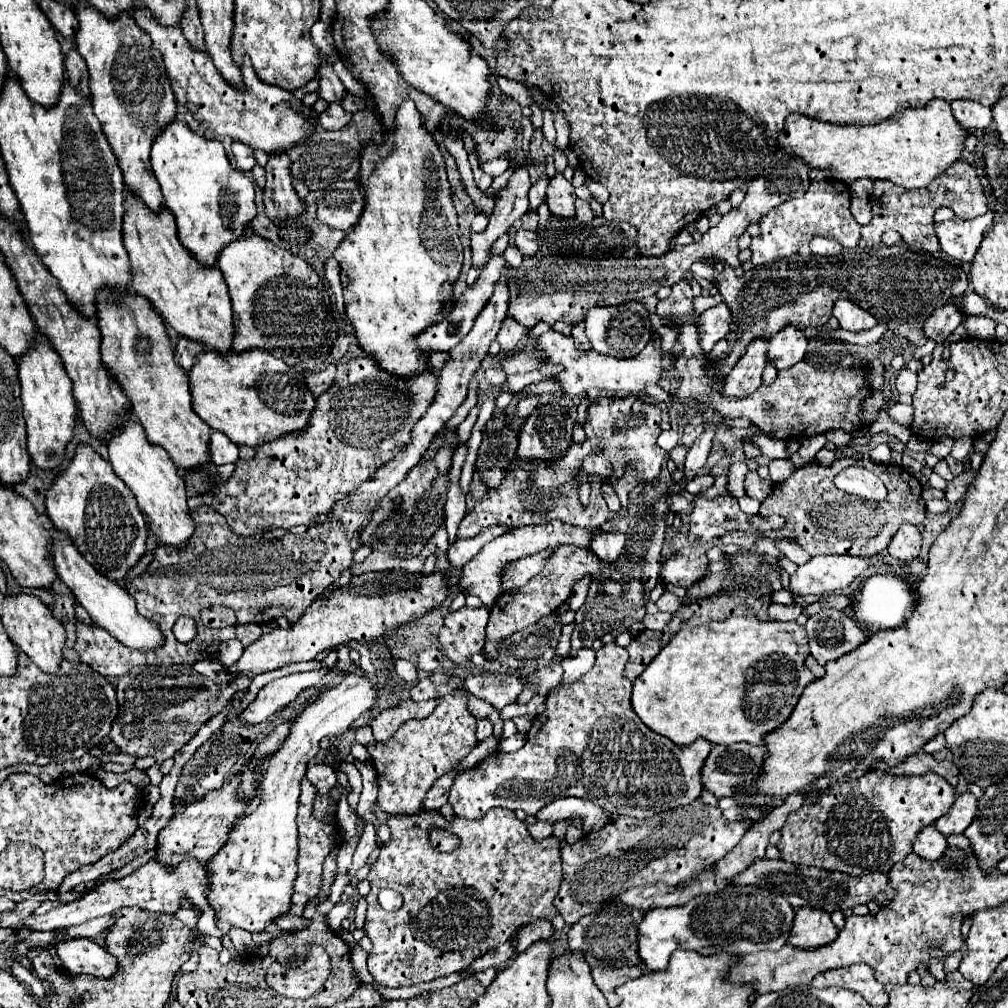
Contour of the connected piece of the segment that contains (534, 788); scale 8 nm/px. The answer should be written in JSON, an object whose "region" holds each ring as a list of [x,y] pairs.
{"region":[[[604,643],[598,649],[594,667],[586,675],[570,685],[556,685],[546,697],[546,711],[534,717],[528,731],[528,741],[522,749],[514,753],[494,751],[476,767],[456,777],[456,783],[450,787],[450,803],[454,813],[466,819],[480,819],[488,809],[504,807],[510,811],[522,809],[526,815],[536,815],[544,805],[562,799],[564,795],[588,799],[612,815],[648,819],[656,813],[692,803],[702,791],[700,767],[704,765],[712,743],[706,739],[696,739],[692,745],[680,747],[656,731],[650,731],[650,727],[646,727],[632,711],[632,681],[622,675],[628,659],[624,647]]]}

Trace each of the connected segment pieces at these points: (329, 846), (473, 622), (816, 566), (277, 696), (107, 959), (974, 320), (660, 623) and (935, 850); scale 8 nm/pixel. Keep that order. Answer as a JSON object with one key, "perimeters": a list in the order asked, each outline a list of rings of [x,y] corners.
{"perimeters":[[[[306,777],[300,781],[300,791],[302,795],[300,795],[300,805],[298,805],[298,877],[294,881],[294,891],[304,893],[308,895],[308,899],[312,899],[318,895],[320,885],[322,885],[324,859],[332,853],[332,849],[342,845],[342,839],[340,839],[338,823],[336,823],[336,813],[328,813],[322,819],[316,819],[312,815],[318,789]]],[[[482,605],[478,609],[460,609],[448,613],[444,625],[438,633],[444,655],[454,663],[466,667],[472,655],[482,653],[484,647],[484,629],[482,623],[488,619],[488,609]]],[[[818,555],[800,565],[790,577],[790,593],[794,595],[828,595],[848,587],[864,569],[868,559],[850,555]]],[[[324,667],[324,669],[316,669],[316,671],[308,671],[308,673],[292,673],[288,677],[282,677],[282,679],[268,683],[266,687],[262,687],[258,691],[256,699],[246,709],[242,709],[238,713],[238,719],[248,725],[256,725],[256,723],[266,721],[280,707],[294,701],[302,689],[320,685],[320,679],[324,677],[326,671],[328,669]]],[[[66,939],[56,943],[56,953],[62,967],[70,973],[88,973],[96,977],[112,977],[116,971],[116,959],[108,951],[96,945],[92,939]]],[[[969,317],[964,320],[968,337],[976,339],[995,339],[995,322],[987,317]]],[[[656,613],[656,615],[646,615],[644,617],[644,627],[648,629],[662,629],[670,623],[672,613]]],[[[934,825],[924,827],[914,841],[914,853],[930,861],[940,859],[944,855],[944,849],[946,849],[946,837]]]]}

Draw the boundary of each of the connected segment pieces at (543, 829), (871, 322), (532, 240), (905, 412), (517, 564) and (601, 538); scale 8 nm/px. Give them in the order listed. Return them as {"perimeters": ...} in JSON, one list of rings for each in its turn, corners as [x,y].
{"perimeters":[[[[536,821],[534,825],[528,827],[528,831],[530,831],[530,835],[532,835],[534,839],[542,839],[542,837],[546,837],[546,835],[552,835],[552,833],[554,833],[554,827],[552,827],[552,823]]],[[[848,299],[836,301],[832,315],[840,321],[840,327],[842,327],[842,329],[848,329],[848,331],[870,329],[870,327],[876,325],[876,319],[874,319],[868,311],[856,307],[856,303],[852,303],[852,301],[848,301]]],[[[518,231],[518,233],[516,233],[516,247],[518,247],[526,257],[534,255],[534,253],[538,251],[538,247],[540,247],[538,235],[536,235],[536,233],[530,233],[530,231]]],[[[898,403],[898,405],[894,405],[894,407],[888,407],[886,413],[888,413],[888,417],[896,419],[898,425],[908,425],[908,423],[912,423],[912,407],[910,407],[910,405]]],[[[540,551],[536,555],[530,555],[530,557],[524,557],[524,559],[508,563],[504,567],[502,590],[506,592],[524,587],[536,573],[542,571],[542,567],[544,567],[544,563],[546,563],[550,553],[552,551]]],[[[608,531],[604,535],[596,535],[596,539],[592,541],[592,551],[604,563],[614,563],[624,547],[626,547],[626,535],[620,531]]]]}

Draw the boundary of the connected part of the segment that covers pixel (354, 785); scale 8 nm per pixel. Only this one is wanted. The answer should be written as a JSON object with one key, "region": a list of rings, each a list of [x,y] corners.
{"region":[[[341,762],[340,769],[347,775],[349,785],[352,789],[352,793],[350,793],[350,797],[348,797],[348,803],[352,805],[352,809],[356,809],[358,795],[360,795],[362,791],[361,774],[353,763]]]}

